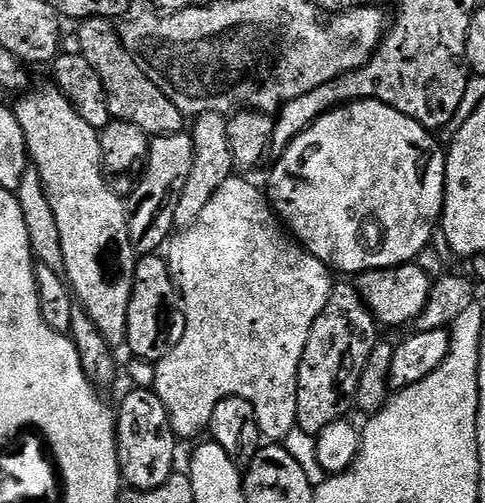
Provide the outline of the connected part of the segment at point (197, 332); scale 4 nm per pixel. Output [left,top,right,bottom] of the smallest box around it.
[154,177,334,441]

